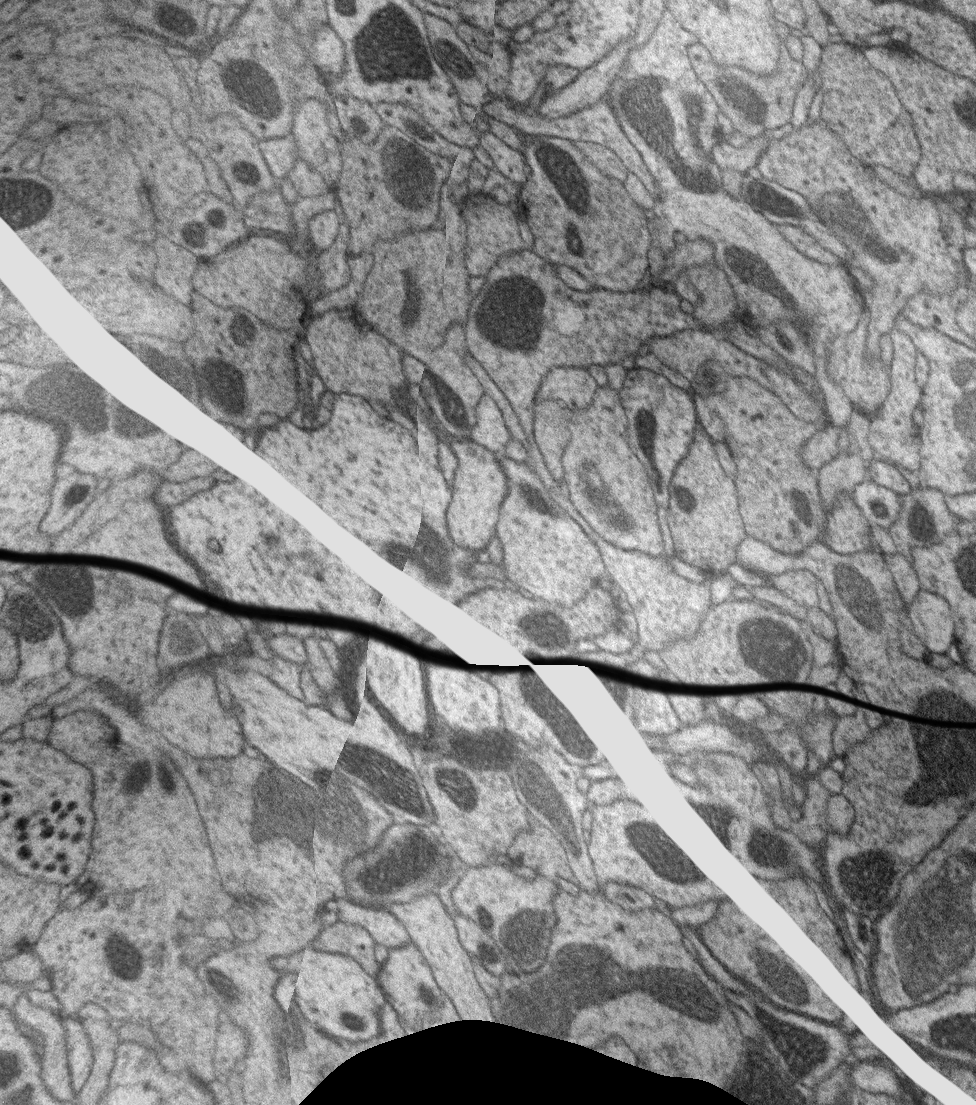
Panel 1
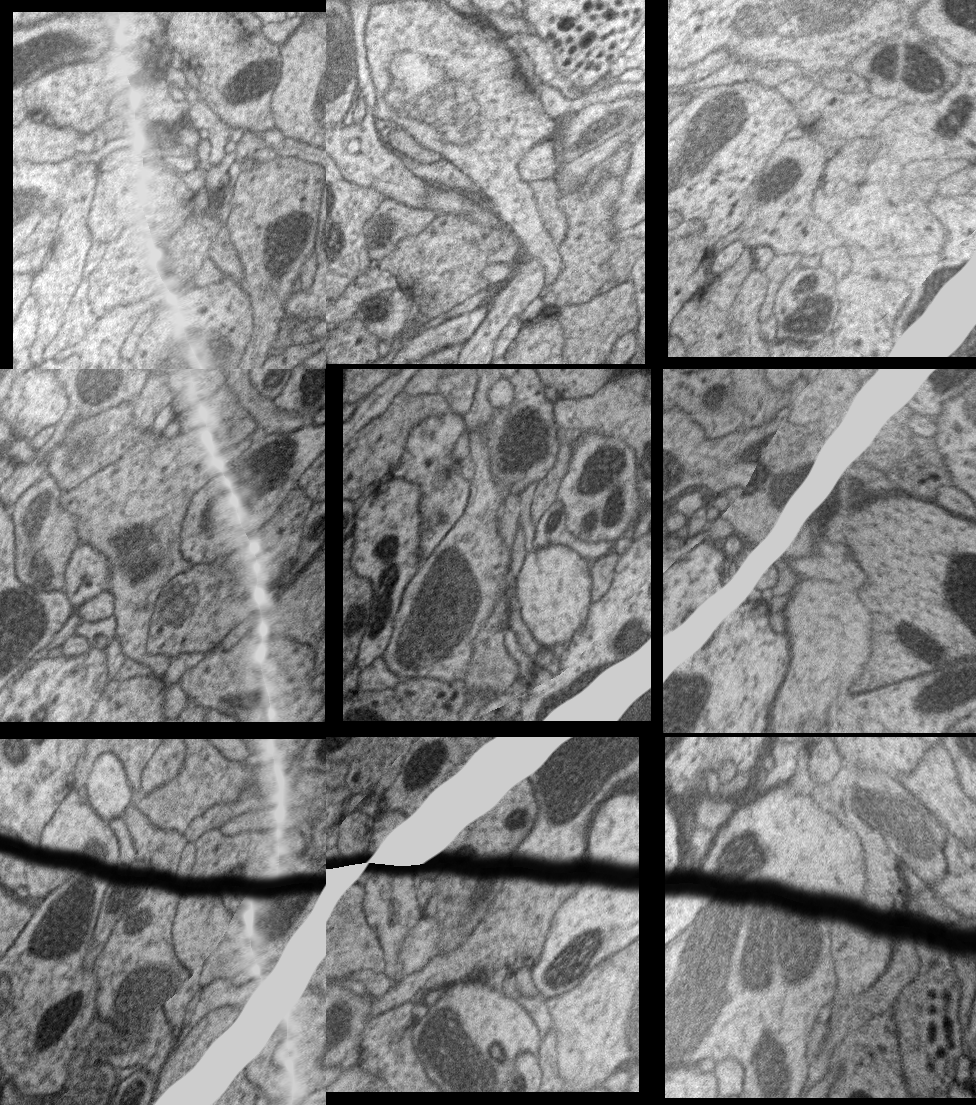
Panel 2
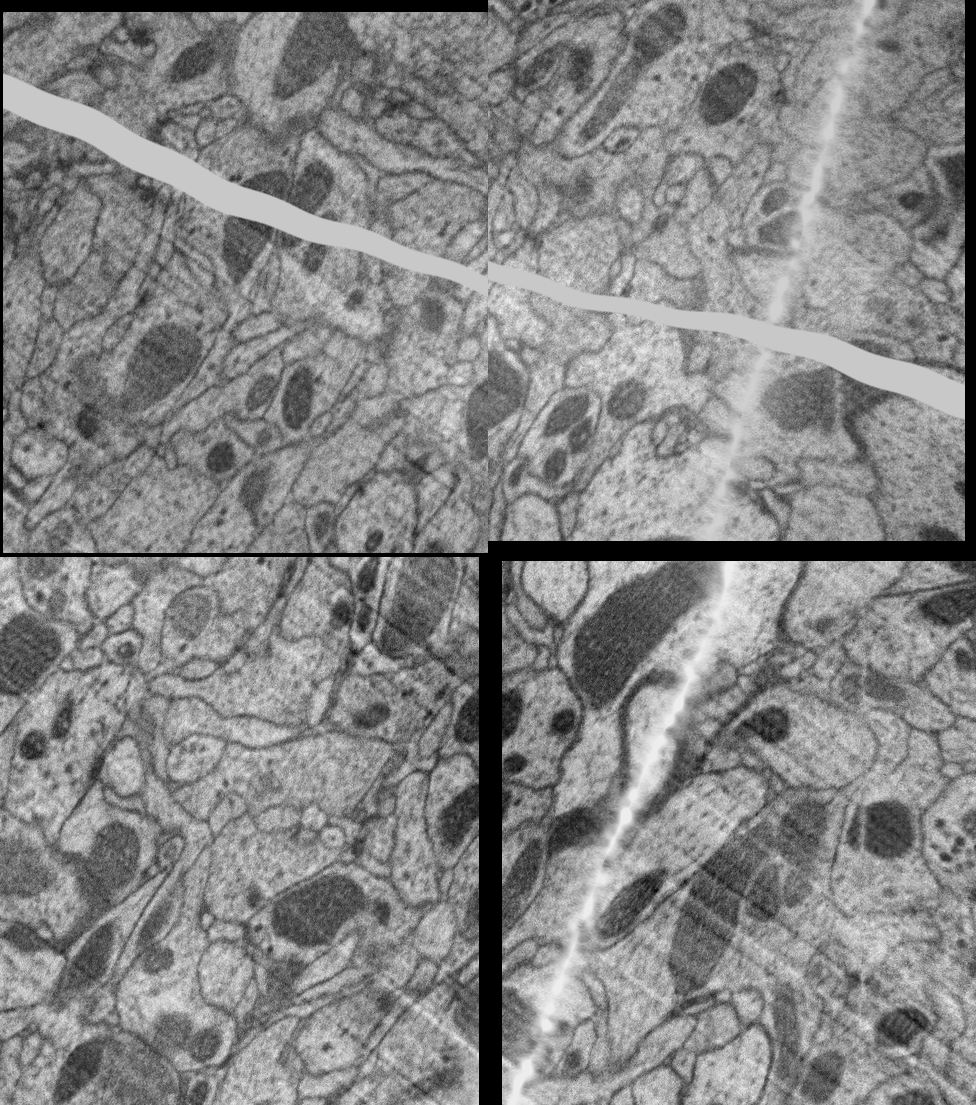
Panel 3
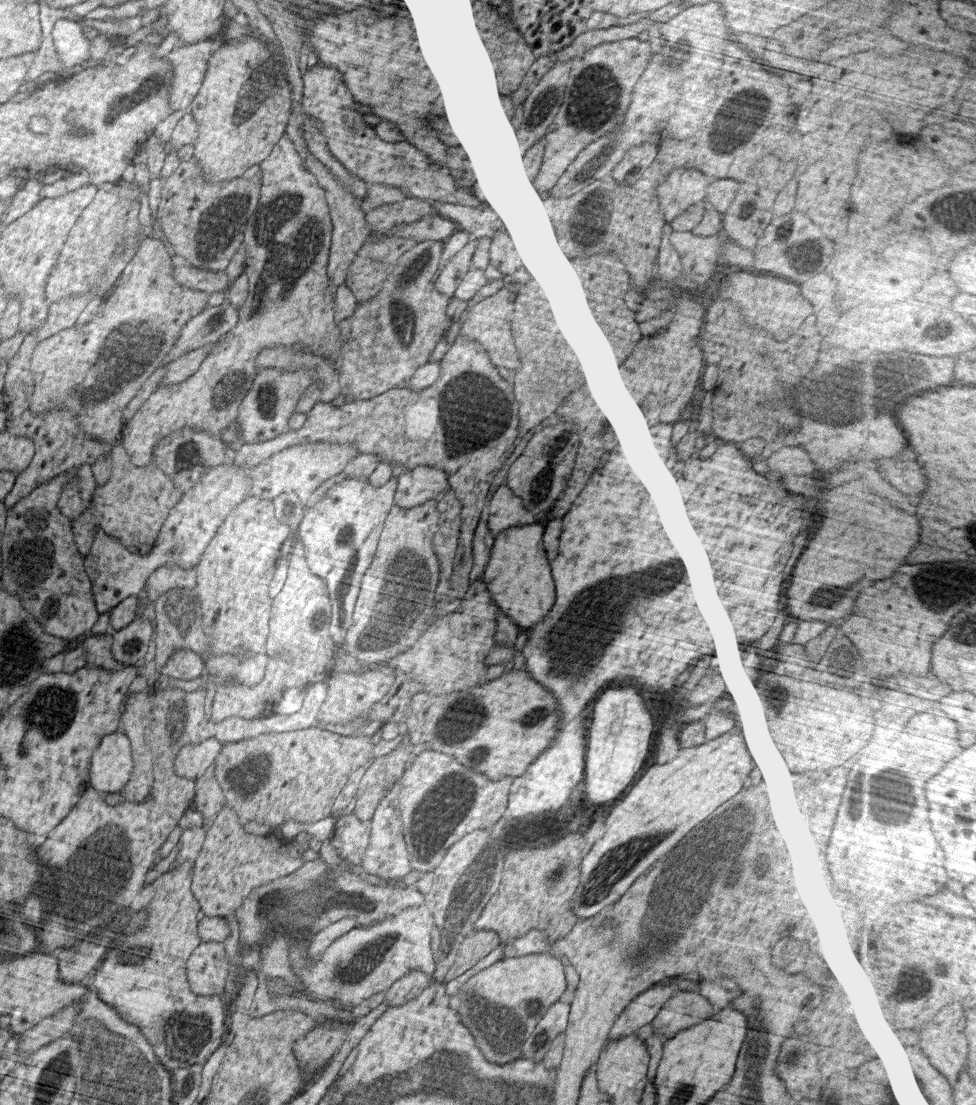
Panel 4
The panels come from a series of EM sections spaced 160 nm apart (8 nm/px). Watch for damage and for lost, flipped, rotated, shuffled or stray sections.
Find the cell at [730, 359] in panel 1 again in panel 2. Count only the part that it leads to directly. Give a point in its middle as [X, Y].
[371, 453]

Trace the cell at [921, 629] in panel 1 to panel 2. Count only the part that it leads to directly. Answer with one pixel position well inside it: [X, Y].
[109, 790]

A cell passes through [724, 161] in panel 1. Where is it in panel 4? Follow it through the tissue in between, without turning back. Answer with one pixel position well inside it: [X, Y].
[208, 282]

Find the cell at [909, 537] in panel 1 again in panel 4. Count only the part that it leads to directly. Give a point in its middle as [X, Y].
[98, 649]

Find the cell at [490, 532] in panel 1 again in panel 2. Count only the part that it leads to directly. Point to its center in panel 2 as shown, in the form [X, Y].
[552, 590]

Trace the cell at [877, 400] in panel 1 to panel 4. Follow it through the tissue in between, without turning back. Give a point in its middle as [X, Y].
[128, 509]

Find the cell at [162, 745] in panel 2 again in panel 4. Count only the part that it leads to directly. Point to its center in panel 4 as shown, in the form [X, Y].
[191, 762]

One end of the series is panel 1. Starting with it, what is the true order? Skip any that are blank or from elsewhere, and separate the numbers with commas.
1, 4, 3, 2

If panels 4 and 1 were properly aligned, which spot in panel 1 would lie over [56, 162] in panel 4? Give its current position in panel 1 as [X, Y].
[900, 18]

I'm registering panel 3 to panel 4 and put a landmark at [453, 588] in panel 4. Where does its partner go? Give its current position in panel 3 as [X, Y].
[463, 589]

